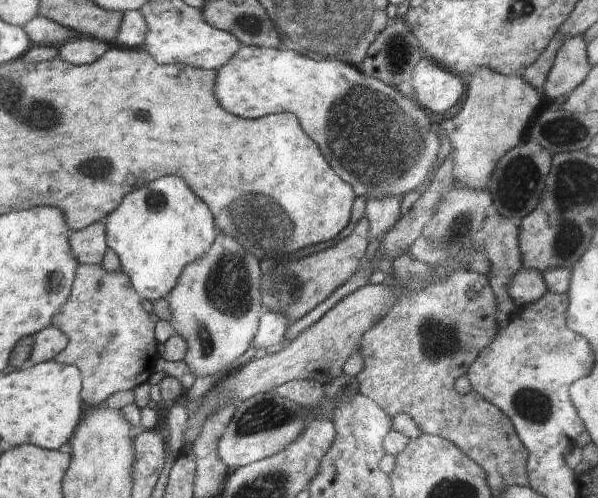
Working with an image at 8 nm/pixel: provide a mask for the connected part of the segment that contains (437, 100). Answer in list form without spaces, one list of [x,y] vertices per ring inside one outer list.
[[[422,59],[415,68],[410,84],[414,88],[412,99],[427,112],[441,114],[442,116],[459,102],[463,92],[462,78],[459,75],[454,75],[439,66],[435,66],[429,59]]]

